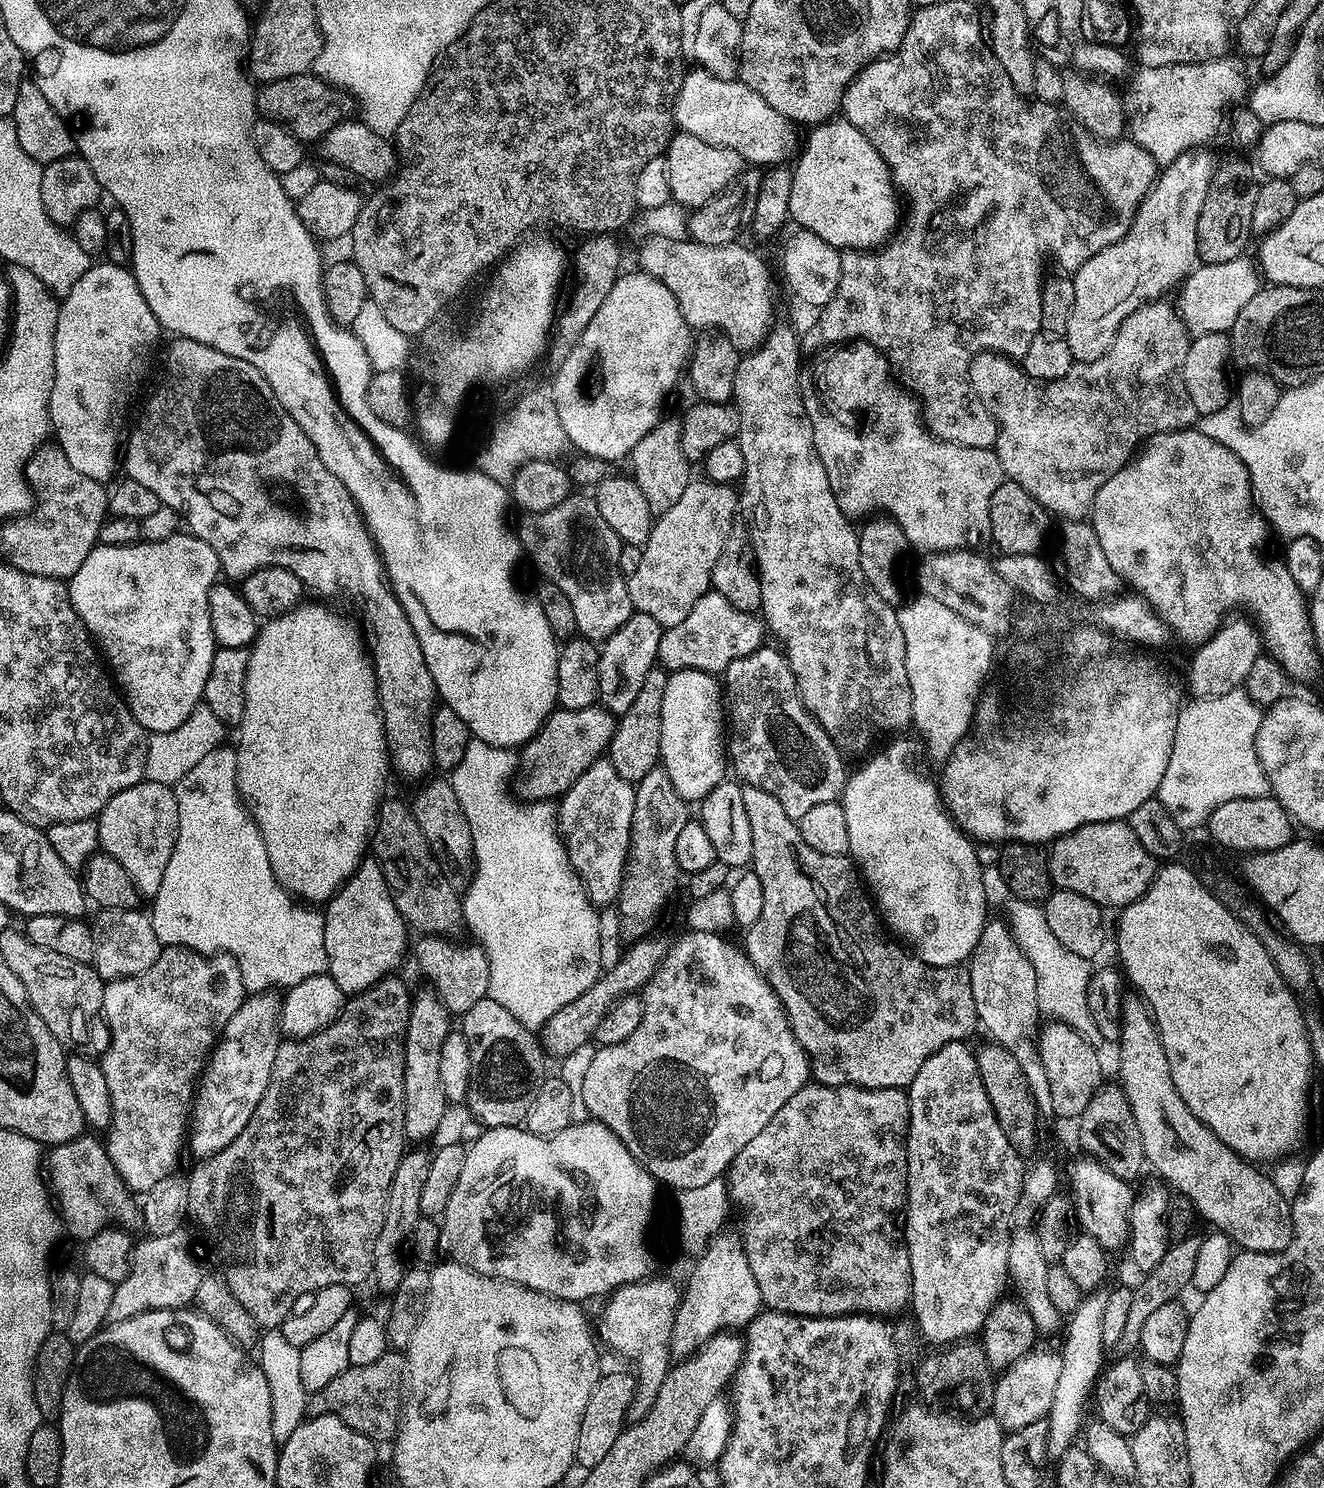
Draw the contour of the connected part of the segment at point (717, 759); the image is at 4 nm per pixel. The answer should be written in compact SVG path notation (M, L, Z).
M678 670L669 675L666 694L662 694L662 738L660 739L660 764L670 774L674 790L684 800L699 802L714 786L726 779L726 712L722 707L722 684L713 673L702 670Z

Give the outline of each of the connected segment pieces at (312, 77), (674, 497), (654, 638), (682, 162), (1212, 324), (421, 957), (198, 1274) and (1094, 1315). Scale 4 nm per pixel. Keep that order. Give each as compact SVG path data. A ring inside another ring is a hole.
M304 73L302 75L294 75L289 78L276 79L272 83L263 84L257 89L256 95L257 111L264 115L267 119L275 119L281 122L287 122L294 125L294 131L301 141L305 144L311 144L312 141L321 141L326 133L333 126L341 123L345 116L351 115L354 105L353 97L346 93L343 89L331 85L328 81L324 81L313 73Z
M665 415L654 426L654 430L650 430L650 434L646 434L646 438L642 438L642 442L638 442L638 446L634 446L632 451L630 472L642 494L646 494L646 502L653 514L670 510L670 506L674 506L674 502L682 498L682 490L686 490L690 482L690 461L682 450L683 426L679 415Z
M633 611L622 627L614 630L608 639L603 641L598 662L598 704L607 712L619 714L630 710L634 698L638 698L638 690L642 690L642 682L646 682L646 674L657 667L658 646L662 629L650 614Z
M685 132L673 135L664 161L672 200L685 210L701 208L703 204L710 202L710 198L714 198L722 190L726 190L726 186L736 181L746 167L746 162L740 157L738 150L702 142L702 138L694 138Z
M1248 258L1217 264L1201 263L1193 268L1179 289L1178 315L1185 329L1193 337L1228 332L1234 326L1234 318L1238 318L1238 310L1242 310L1242 306L1246 306L1246 302L1250 302L1250 298L1257 292L1256 276L1258 280L1253 261L1251 264Z
M424 934L416 944L416 964L429 980L431 991L447 1006L449 1013L463 1014L482 1002L490 986L490 962L479 943L459 944L444 934Z
M181 1230L174 1234L162 1234L161 1236L145 1235L144 1240L137 1239L132 1249L132 1265L130 1274L122 1278L122 1282L116 1285L113 1303L108 1315L111 1322L126 1322L126 1318L134 1318L143 1312L157 1312L167 1308L187 1308L195 1301L198 1294L198 1282L206 1275L205 1269L200 1269L192 1248L188 1245L187 1231Z
M1104 1290L1089 1292L1083 1302L1067 1317L1068 1334L1064 1338L1061 1356L1062 1375L1058 1378L1058 1387L1054 1390L1054 1402L1047 1414L1048 1449L1051 1453L1065 1452L1069 1444L1077 1443L1082 1427L1086 1422L1084 1407L1089 1407L1094 1396L1096 1381L1105 1367L1106 1349L1102 1342L1102 1316L1106 1314L1109 1293Z

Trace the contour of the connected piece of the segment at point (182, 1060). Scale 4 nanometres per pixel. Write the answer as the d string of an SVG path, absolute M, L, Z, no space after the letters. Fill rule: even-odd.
M168 946L160 953L160 957L148 970L137 976L126 977L107 981L104 985L104 1007L102 1009L102 1020L108 1023L108 1032L112 1035L112 1041L104 1052L102 1067L106 1074L106 1086L110 1086L110 1098L112 1099L112 1123L107 1133L106 1147L108 1156L114 1162L118 1174L123 1178L124 1185L133 1193L147 1194L151 1188L162 1178L172 1176L175 1173L176 1163L180 1160L180 1151L186 1148L186 1133L190 1128L190 1113L192 1111L192 1097L198 1083L198 1077L206 1067L206 1061L216 1046L216 1041L224 1033L226 1022L234 1018L234 1010L242 1006L246 999L244 983L242 982L242 970L238 970L238 962L234 957L227 954L201 954L192 952L189 948L177 948Z

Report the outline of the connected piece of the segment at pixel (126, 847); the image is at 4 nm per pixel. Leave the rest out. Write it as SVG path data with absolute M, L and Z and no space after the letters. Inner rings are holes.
M143 779L140 783L114 794L96 820L96 838L99 847L134 882L141 897L151 898L162 886L162 874L166 874L166 862L174 854L174 842L178 838L178 798L169 785Z

